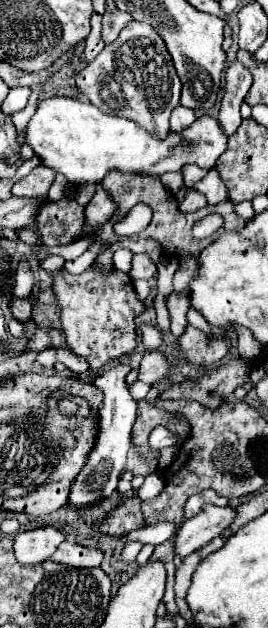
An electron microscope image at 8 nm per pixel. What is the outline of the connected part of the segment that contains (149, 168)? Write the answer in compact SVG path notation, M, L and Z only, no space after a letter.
M49 97L39 101L37 111L25 129L25 143L35 151L43 167L65 175L67 181L75 185L99 183L109 169L149 175L181 171L187 163L211 169L227 149L227 137L213 117L205 115L183 133L169 133L165 141L159 141L129 119L105 115L89 101L71 97Z

